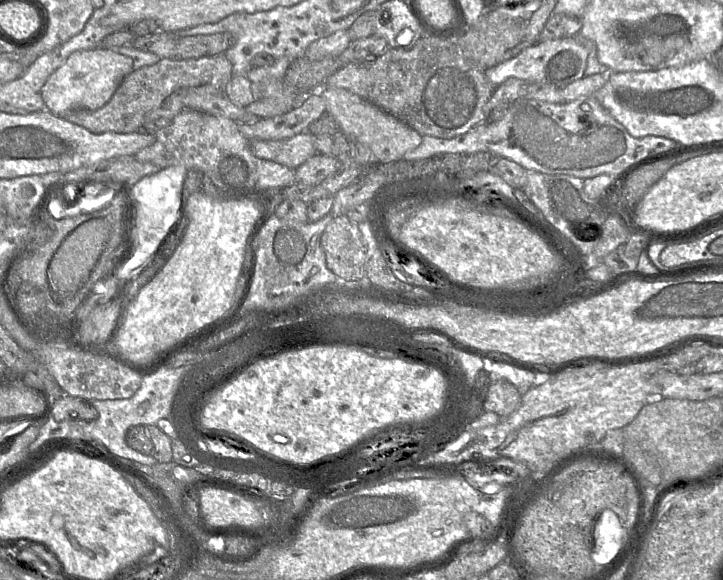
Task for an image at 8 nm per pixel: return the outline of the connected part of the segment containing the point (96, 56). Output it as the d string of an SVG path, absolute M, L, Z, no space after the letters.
M100 46L89 50L77 50L47 79L41 89L45 109L62 116L77 109L96 110L113 96L122 80L133 71L133 61L115 49Z

